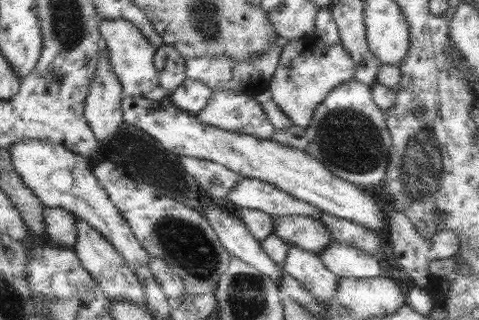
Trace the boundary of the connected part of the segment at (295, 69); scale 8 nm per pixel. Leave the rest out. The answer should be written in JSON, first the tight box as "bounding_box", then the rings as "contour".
{"bounding_box":[269,34,355,130],"contour":[[[314,34],[287,40],[280,57],[269,83],[272,100],[292,121],[292,125],[303,130],[307,129],[315,108],[326,98],[326,94],[341,83],[354,79],[355,63],[349,52],[340,43],[323,45]]]}

